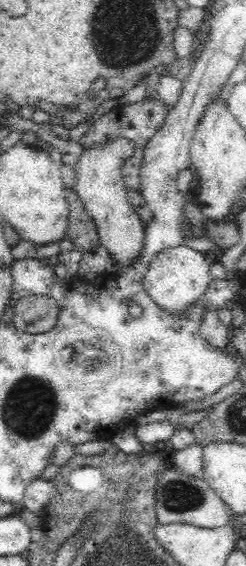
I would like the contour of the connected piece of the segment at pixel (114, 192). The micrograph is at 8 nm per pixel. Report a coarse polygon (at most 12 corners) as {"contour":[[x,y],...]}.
{"contour":[[135,143],[84,148],[73,189],[118,265],[140,257],[146,223],[123,163]]}

